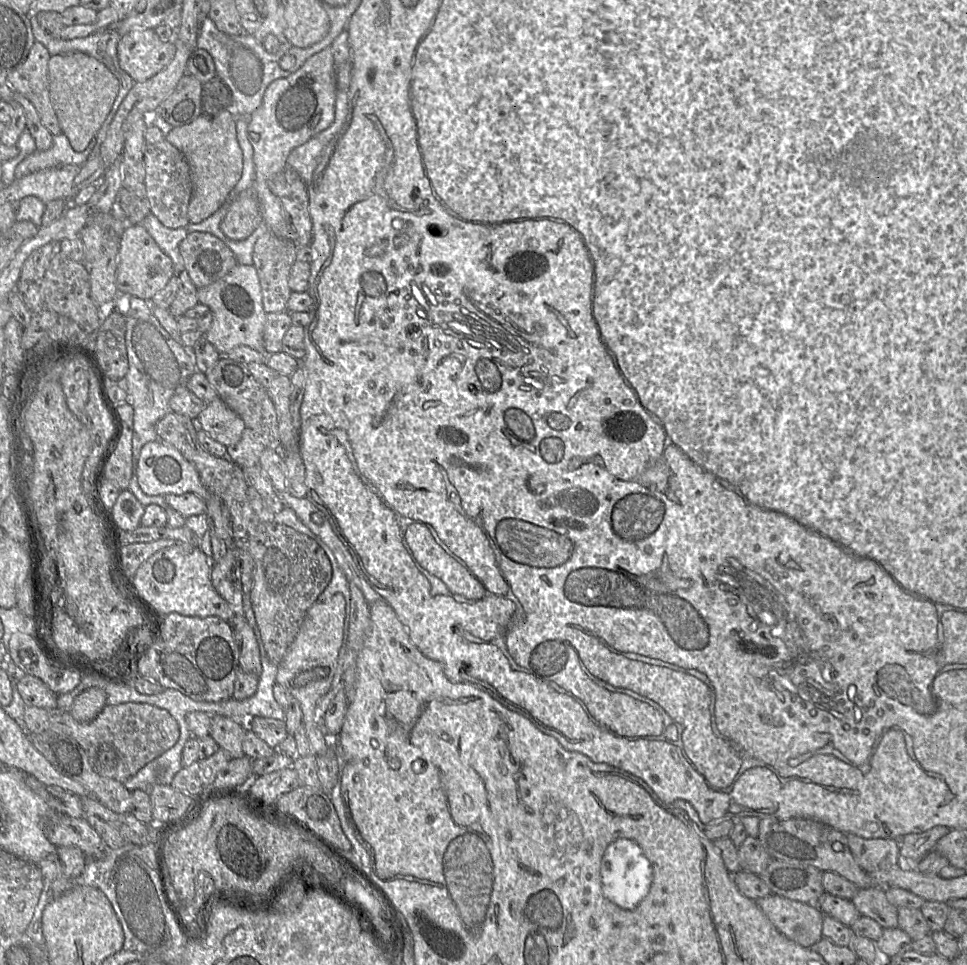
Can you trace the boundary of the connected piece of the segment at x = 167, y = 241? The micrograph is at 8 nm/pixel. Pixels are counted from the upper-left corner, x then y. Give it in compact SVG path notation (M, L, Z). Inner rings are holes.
M150 214L140 224L136 225L143 226L153 237L160 249L170 257L175 275L185 270L179 251L179 244L188 234L186 228L167 228L153 214Z

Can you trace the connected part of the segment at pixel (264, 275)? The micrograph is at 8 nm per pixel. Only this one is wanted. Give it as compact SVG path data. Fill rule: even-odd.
M271 231L260 236L254 244L253 266L259 277L266 313L287 310L292 293L289 276L296 261L296 251L297 247L291 240L278 237Z

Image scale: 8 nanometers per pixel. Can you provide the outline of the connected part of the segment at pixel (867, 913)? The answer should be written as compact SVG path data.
M859 889L851 901L862 916L875 920L881 927L898 928L898 908L888 901L885 889Z

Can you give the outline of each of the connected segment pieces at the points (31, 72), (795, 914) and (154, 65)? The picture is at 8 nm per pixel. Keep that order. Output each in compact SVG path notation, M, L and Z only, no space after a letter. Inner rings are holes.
M35 41L25 62L9 74L8 84L34 105L42 124L56 136L62 132L49 95L50 57L45 46Z
M770 894L755 900L775 928L789 940L810 948L823 939L823 912L817 905Z
M134 29L122 35L117 45L119 65L135 82L146 81L162 71L175 52L175 44L162 41L154 29Z

